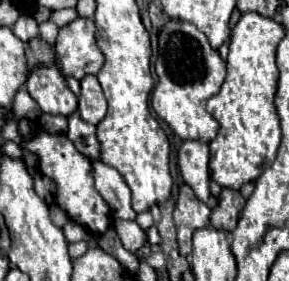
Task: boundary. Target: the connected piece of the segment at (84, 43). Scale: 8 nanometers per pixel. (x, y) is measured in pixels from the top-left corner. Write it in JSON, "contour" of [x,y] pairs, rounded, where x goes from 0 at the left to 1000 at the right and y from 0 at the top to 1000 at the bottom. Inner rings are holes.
{"contour":[[[266,64],[232,93],[204,100],[190,149],[197,249],[218,270],[280,285],[301,263],[336,263],[363,221],[356,185],[329,149],[322,64]]]}

